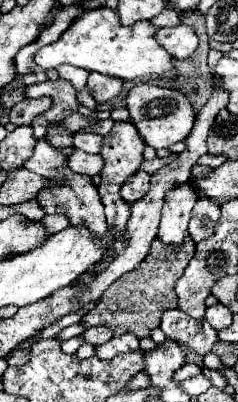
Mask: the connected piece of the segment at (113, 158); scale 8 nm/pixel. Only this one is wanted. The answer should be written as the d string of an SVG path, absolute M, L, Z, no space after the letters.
M116 122L112 132L106 136L106 144L102 146L100 156L104 158L104 168L102 168L102 182L100 182L100 200L106 206L106 222L110 224L110 228L114 228L114 238L124 238L124 230L126 230L126 222L130 218L130 208L128 204L120 198L120 186L126 182L126 178L130 178L132 174L136 174L140 170L140 164L144 162L144 152L146 144L142 142L142 138L138 136L138 130L128 124L128 122Z

